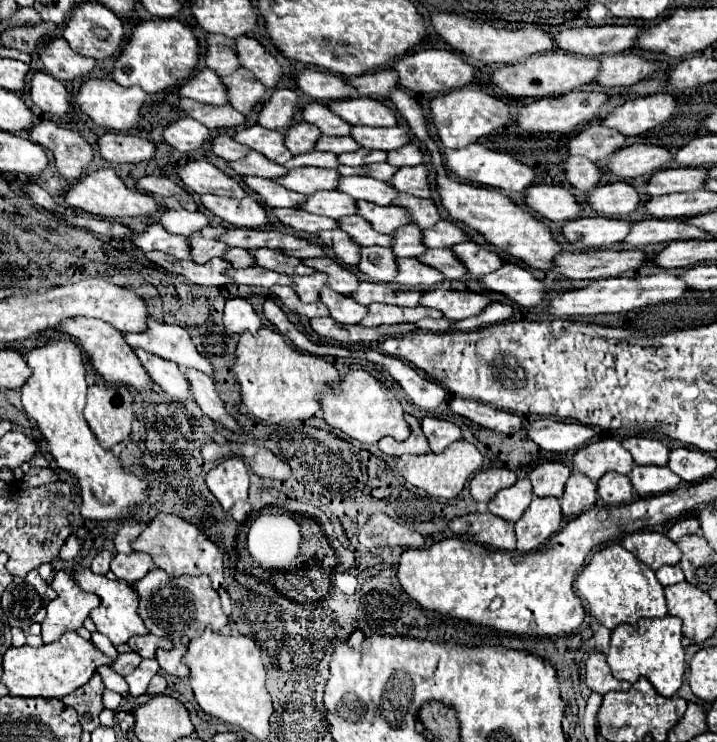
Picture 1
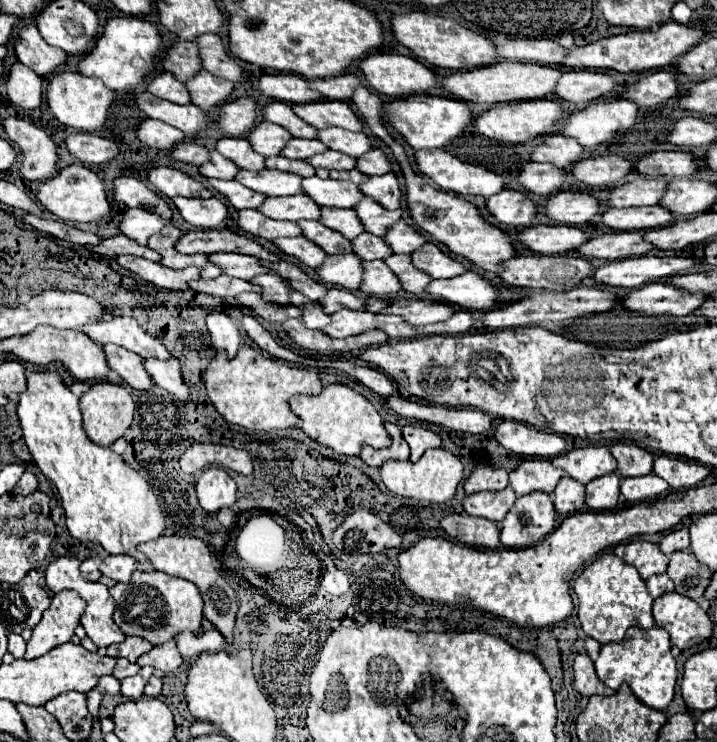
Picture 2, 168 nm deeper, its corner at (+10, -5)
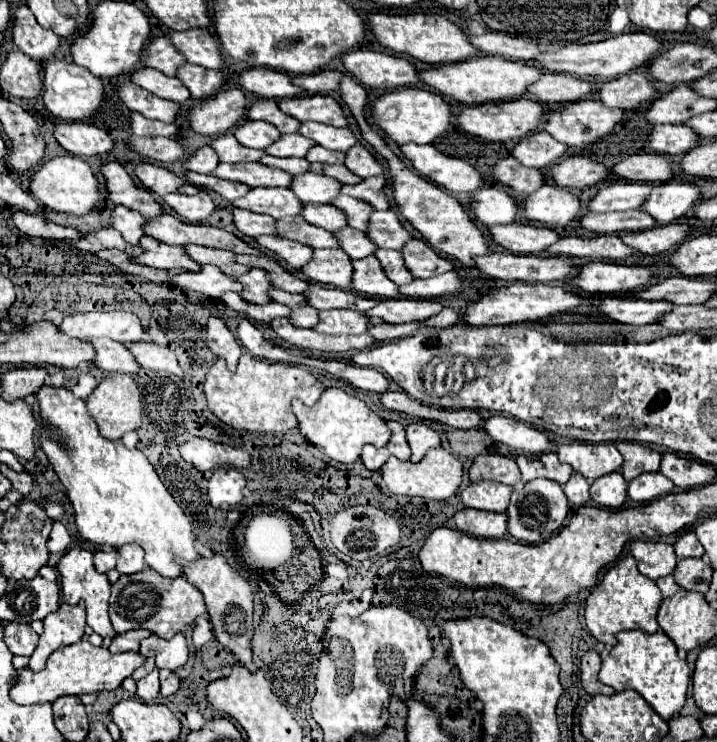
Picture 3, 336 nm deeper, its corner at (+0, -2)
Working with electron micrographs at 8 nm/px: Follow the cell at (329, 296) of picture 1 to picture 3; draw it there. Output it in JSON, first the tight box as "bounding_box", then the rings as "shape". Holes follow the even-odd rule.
{"bounding_box":[268,289,318,327],"shape":[[[270,289],[268,297],[276,303],[282,303],[286,307],[290,307],[290,323],[296,327],[314,327],[316,325],[316,317],[318,311],[312,309],[310,305],[306,305],[304,299],[300,299],[300,295],[292,295],[292,293],[284,293],[280,289]]]}

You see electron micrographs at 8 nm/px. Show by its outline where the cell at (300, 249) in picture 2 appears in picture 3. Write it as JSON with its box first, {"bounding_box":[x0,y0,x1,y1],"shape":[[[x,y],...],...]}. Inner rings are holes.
{"bounding_box":[256,235,312,269],"shape":[[[262,235],[262,237],[256,237],[256,243],[264,249],[276,253],[292,269],[300,269],[302,265],[306,265],[308,259],[312,259],[312,249],[308,249],[308,245],[300,245],[298,241],[288,241],[284,237]]]}

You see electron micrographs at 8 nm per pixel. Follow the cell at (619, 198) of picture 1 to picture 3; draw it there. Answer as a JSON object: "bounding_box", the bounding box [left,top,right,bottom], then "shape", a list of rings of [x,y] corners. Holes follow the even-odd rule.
{"bounding_box":[524,185,578,227],"shape":[[[544,185],[524,199],[524,217],[546,227],[564,227],[578,215],[578,197],[558,185]]]}

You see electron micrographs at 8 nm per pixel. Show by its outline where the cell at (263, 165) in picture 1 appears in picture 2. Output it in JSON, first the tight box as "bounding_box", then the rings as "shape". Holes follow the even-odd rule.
{"bounding_box":[200,150,240,180],"shape":[[[216,150],[212,152],[212,156],[210,156],[210,162],[200,166],[200,174],[202,174],[202,176],[206,176],[206,178],[234,180],[238,172],[240,172],[240,168],[238,168],[234,162],[230,162],[230,160],[226,160],[224,156],[220,156]]]}

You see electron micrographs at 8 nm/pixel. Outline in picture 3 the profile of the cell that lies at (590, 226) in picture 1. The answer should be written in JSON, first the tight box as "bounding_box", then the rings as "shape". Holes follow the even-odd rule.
{"bounding_box":[486,223,562,255],"shape":[[[506,223],[506,225],[488,225],[486,227],[500,247],[516,253],[516,255],[530,255],[542,253],[548,245],[558,241],[562,235],[548,227],[534,227],[524,223]]]}

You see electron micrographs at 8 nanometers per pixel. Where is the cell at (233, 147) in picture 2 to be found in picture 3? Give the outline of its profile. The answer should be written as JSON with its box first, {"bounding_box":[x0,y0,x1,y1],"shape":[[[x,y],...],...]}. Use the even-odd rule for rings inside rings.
{"bounding_box":[210,133,264,163],"shape":[[[226,133],[226,135],[220,135],[218,139],[210,141],[210,147],[216,151],[218,159],[222,163],[242,163],[242,161],[258,161],[264,151],[258,151],[258,149],[248,149],[244,145],[240,145],[232,133]]]}

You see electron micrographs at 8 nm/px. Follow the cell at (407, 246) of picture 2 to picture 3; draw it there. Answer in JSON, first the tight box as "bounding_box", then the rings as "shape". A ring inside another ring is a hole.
{"bounding_box":[366,211,412,249],"shape":[[[374,211],[368,219],[366,235],[372,243],[384,249],[400,249],[404,241],[412,239],[412,235],[402,227],[394,211]]]}

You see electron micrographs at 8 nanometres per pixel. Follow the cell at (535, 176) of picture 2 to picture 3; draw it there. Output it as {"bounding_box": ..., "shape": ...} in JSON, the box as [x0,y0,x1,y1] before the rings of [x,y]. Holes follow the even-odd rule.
{"bounding_box":[492,157,544,193],"shape":[[[506,157],[492,165],[492,179],[504,187],[512,187],[518,193],[532,193],[544,185],[544,179],[538,169],[528,169],[520,165],[516,159]]]}

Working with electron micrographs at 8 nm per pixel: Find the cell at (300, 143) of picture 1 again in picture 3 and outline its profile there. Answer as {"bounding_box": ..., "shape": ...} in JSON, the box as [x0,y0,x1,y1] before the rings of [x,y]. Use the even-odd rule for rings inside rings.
{"bounding_box":[234,121,280,149],"shape":[[[244,121],[236,125],[234,137],[244,147],[266,149],[266,145],[272,145],[272,141],[280,137],[280,131],[274,125],[268,125],[264,121]]]}

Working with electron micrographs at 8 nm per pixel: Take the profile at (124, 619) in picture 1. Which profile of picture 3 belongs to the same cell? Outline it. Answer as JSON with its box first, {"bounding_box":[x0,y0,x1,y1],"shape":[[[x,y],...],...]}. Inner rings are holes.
{"bounding_box":[56,547,116,637],"shape":[[[72,547],[58,563],[56,569],[60,573],[60,583],[62,583],[62,597],[64,603],[68,603],[68,597],[82,597],[84,605],[86,605],[86,621],[88,625],[94,629],[94,633],[108,637],[108,635],[116,635],[116,631],[112,629],[110,617],[108,617],[108,597],[110,597],[110,583],[108,577],[98,573],[92,565],[92,551],[82,549],[82,547]]]}

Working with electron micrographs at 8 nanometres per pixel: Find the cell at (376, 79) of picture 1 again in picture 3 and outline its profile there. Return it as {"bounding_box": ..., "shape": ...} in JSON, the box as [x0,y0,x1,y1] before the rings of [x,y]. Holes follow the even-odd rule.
{"bounding_box":[292,71,342,95],"shape":[[[318,71],[318,73],[310,73],[310,75],[294,75],[292,83],[302,87],[308,93],[320,93],[320,95],[328,95],[338,91],[338,81],[340,81],[342,73],[338,71]]]}

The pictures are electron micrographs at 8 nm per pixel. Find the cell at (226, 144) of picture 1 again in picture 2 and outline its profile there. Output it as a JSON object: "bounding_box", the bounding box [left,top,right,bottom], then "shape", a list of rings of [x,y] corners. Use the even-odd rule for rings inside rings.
{"bounding_box":[172,142,210,166],"shape":[[[184,142],[176,150],[172,150],[172,158],[202,166],[202,164],[206,164],[210,160],[210,150],[206,146],[196,144],[196,142],[188,142],[188,144]]]}

